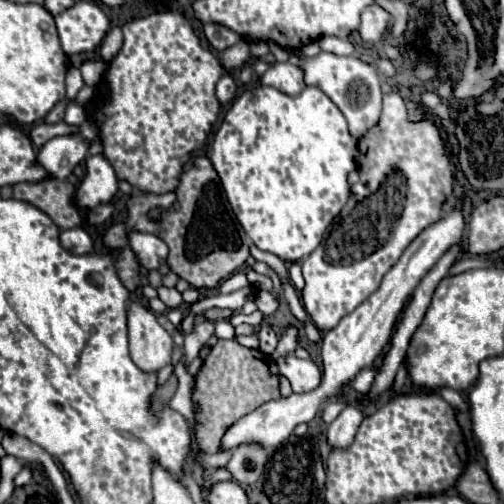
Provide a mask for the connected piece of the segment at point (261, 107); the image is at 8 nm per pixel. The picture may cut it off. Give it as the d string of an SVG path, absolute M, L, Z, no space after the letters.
M255 87L245 91L241 97L237 97L231 105L231 109L227 111L219 131L215 133L213 145L211 145L211 163L221 179L221 185L225 189L225 195L229 199L229 205L237 217L237 221L241 223L241 227L245 229L245 233L251 237L251 241L261 249L261 251L269 251L273 255L277 255L279 259L283 259L285 263L297 263L299 259L309 257L309 253L313 253L317 249L317 245L321 243L321 237L325 233L325 229L329 227L329 223L339 215L339 211L343 209L343 205L347 203L349 195L351 195L351 187L347 183L347 175L357 167L357 157L359 157L359 149L357 149L357 139L349 133L347 129L347 121L343 117L343 113L339 111L339 107L317 87L305 87L299 95L291 97L281 93L279 89L273 87Z

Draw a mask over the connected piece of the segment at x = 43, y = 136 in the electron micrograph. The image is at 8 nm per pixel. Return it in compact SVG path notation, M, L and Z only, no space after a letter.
M59 121L59 123L37 123L37 125L33 127L33 131L31 131L31 141L33 141L33 145L39 149L39 147L43 147L49 139L71 133L77 133L77 127L69 127L69 125L65 125L63 121Z

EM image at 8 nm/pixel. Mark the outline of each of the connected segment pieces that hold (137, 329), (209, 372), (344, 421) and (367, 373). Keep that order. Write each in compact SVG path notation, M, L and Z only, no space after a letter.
M139 301L127 307L129 321L129 351L131 359L143 371L159 371L171 361L173 339L159 325L155 313Z
M217 341L217 345L209 351L207 359L203 361L197 377L195 377L195 393L193 393L193 401L197 401L201 405L201 413L197 415L199 419L199 427L195 429L195 443L205 451L205 453L217 453L221 447L221 439L225 435L225 431L237 423L241 417L245 417L247 413L255 411L257 407L261 407L263 403L277 399L279 397L279 369L277 363L273 361L271 355L261 353L259 349L247 349L241 347L237 341Z
M347 405L339 417L329 425L327 429L327 439L329 439L329 445L331 447L349 447L361 421L363 421L363 411L357 407L357 405Z
M375 367L363 369L363 371L357 375L357 381L353 381L353 385L349 385L349 387L353 387L357 393L367 395L367 393L371 391L371 387L373 387L375 377L377 377L377 369L375 369Z

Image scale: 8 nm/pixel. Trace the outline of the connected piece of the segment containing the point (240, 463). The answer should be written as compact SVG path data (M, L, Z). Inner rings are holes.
M241 443L235 451L227 469L233 473L233 479L241 485L253 485L265 471L269 453L259 443Z

